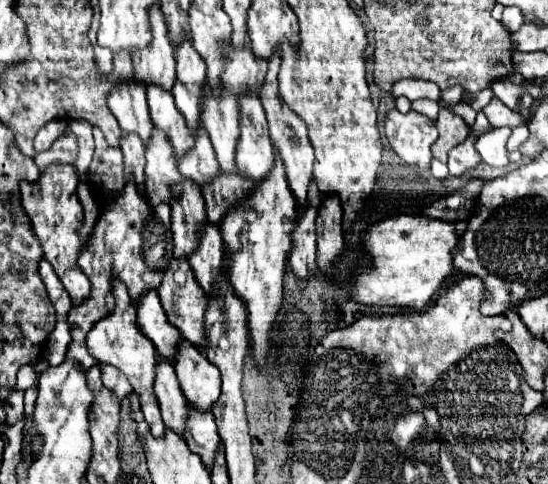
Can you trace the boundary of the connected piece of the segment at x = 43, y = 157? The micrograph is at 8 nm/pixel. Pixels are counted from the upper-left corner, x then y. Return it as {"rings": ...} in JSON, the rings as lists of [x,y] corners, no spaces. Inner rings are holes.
{"rings":[[[70,132],[70,134],[60,136],[60,138],[50,146],[50,150],[38,152],[36,158],[34,158],[34,162],[36,162],[36,166],[38,166],[40,170],[42,170],[44,166],[48,168],[48,166],[54,164],[54,162],[74,164],[76,154],[78,154],[78,142],[76,142],[76,136]]]}

